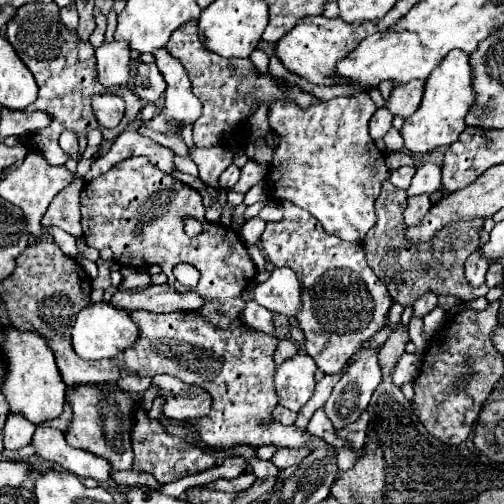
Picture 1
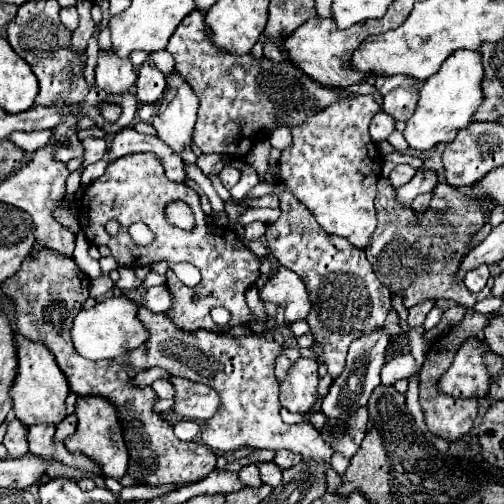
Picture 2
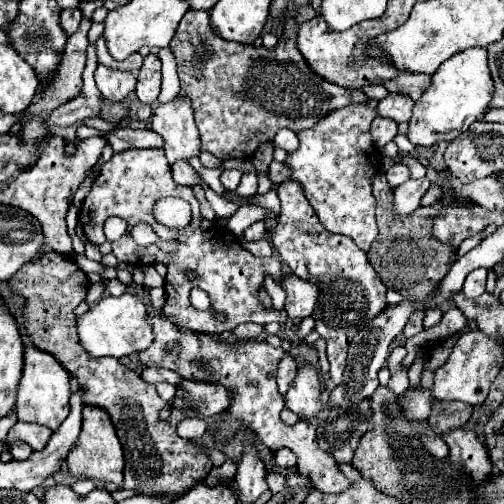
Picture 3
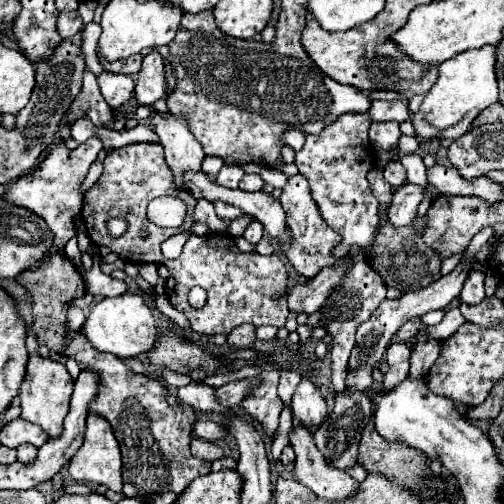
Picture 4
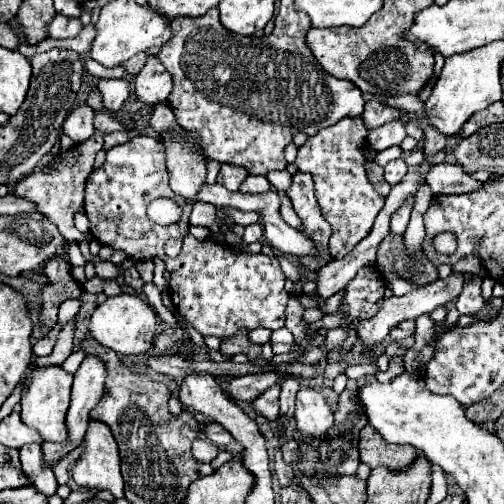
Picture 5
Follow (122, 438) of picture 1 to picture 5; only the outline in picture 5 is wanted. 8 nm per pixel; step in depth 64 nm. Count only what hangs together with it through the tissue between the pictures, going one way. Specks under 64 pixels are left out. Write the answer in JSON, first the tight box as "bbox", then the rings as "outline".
{"bbox":[72,420,124,498],"outline":[[[90,420],[86,432],[86,450],[74,464],[72,478],[80,488],[108,490],[116,498],[124,498],[118,446],[106,424]]]}

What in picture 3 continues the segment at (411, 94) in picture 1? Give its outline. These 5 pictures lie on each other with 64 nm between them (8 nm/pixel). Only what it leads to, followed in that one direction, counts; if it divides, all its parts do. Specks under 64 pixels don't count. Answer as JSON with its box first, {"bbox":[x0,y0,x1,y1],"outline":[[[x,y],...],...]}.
{"bbox":[378,94,414,122],"outline":[[[390,94],[384,100],[378,102],[378,116],[382,118],[390,118],[394,122],[408,122],[412,116],[412,106],[414,102],[408,96],[400,96],[400,94]]]}

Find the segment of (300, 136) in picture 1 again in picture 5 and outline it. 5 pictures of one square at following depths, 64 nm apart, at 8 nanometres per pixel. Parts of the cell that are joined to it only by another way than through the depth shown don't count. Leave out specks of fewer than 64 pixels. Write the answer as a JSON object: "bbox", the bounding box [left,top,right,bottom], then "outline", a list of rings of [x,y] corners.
{"bbox":[294,120,384,258],"outline":[[[340,120],[340,124],[322,128],[318,134],[310,136],[306,144],[298,148],[294,162],[298,170],[310,172],[314,178],[322,216],[332,226],[328,244],[332,258],[344,258],[372,230],[374,218],[384,206],[384,196],[378,194],[364,170],[366,160],[360,148],[366,144],[366,136],[368,130],[364,128],[362,120]]]}

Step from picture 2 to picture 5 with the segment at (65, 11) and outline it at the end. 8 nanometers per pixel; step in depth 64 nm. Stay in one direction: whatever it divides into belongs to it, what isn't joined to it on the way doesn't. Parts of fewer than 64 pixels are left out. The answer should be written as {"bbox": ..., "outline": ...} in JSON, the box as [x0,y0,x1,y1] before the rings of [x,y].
{"bbox":[48,16,82,38],"outline":[[[54,16],[54,20],[48,24],[48,36],[50,38],[74,38],[82,30],[80,20],[72,20],[66,16]]]}

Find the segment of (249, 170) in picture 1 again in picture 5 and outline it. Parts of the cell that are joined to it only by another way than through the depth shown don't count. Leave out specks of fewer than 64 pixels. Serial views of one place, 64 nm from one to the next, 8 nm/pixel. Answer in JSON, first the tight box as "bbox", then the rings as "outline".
{"bbox":[240,176,272,194],"outline":[[[248,176],[242,186],[240,186],[240,192],[244,194],[264,194],[272,188],[272,184],[266,180],[266,176]]]}

